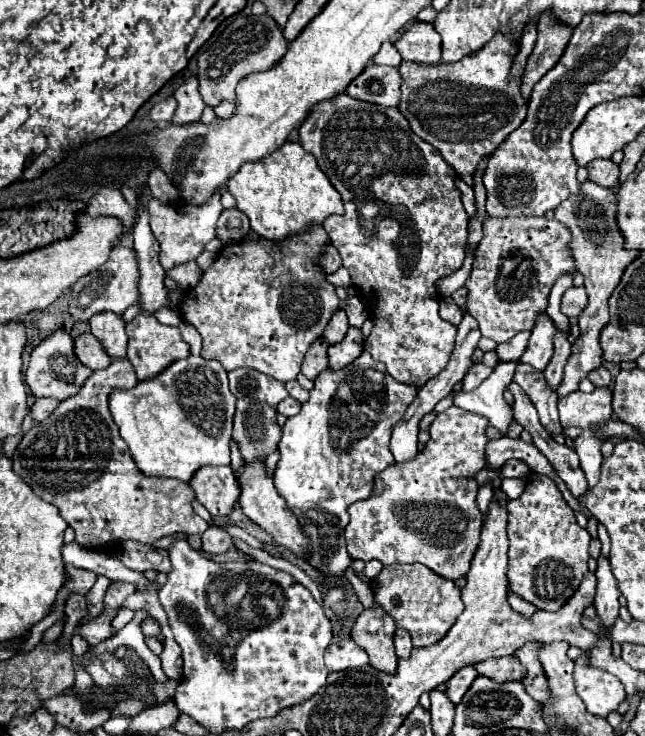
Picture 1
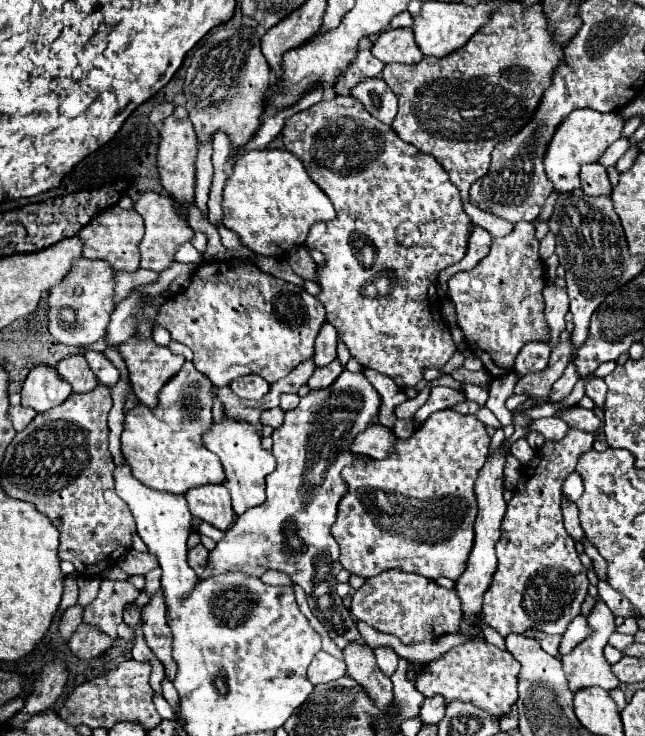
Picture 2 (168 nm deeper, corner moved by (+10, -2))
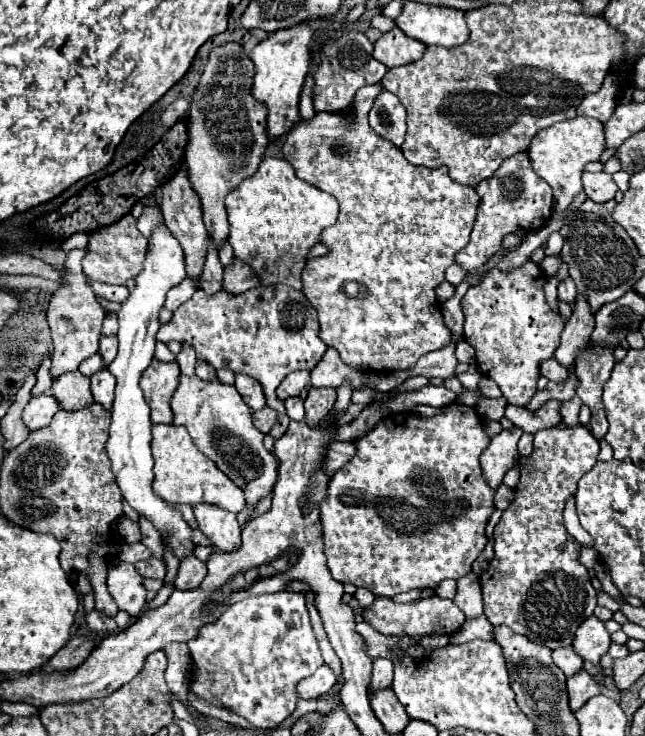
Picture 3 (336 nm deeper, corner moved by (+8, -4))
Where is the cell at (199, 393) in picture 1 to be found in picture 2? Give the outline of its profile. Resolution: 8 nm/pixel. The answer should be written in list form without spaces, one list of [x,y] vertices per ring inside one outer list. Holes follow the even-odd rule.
[[[191,362],[163,386],[159,392],[159,404],[155,410],[137,406],[125,414],[125,430],[121,434],[121,448],[129,460],[133,476],[161,492],[185,494],[189,488],[205,484],[223,484],[225,472],[213,452],[209,452],[201,436],[213,424],[211,416],[211,380],[197,372]]]

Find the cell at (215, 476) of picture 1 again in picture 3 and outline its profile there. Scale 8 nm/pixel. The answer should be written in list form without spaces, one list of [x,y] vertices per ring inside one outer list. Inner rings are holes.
[[[195,504],[195,518],[199,522],[201,532],[213,542],[219,550],[235,550],[239,548],[241,540],[241,528],[233,512],[217,506],[217,504]]]

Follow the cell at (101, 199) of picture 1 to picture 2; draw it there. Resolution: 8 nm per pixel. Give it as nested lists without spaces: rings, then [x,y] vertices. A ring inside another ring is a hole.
[[[111,206],[109,210],[97,214],[89,226],[79,232],[83,242],[83,256],[89,260],[105,260],[109,266],[119,272],[135,272],[139,268],[139,242],[143,236],[143,220],[135,210],[123,210]]]

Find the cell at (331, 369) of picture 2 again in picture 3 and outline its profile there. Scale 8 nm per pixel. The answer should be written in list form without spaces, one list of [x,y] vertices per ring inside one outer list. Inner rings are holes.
[[[309,388],[309,394],[305,398],[305,418],[311,426],[317,426],[321,418],[333,408],[335,404],[335,388]]]

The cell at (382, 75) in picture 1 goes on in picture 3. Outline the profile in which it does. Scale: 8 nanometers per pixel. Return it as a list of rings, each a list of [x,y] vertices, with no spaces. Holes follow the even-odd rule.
[[[383,88],[369,112],[369,124],[379,136],[401,146],[405,138],[405,108],[399,98]]]

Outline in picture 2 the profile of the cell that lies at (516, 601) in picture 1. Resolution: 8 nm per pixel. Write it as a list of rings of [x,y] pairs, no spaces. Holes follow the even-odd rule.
[[[529,630],[527,636],[533,636],[535,640],[539,640],[539,642],[541,642],[541,648],[543,648],[547,654],[561,658],[561,654],[559,654],[559,642],[561,642],[561,636],[545,636],[545,634],[537,632],[537,630]]]

